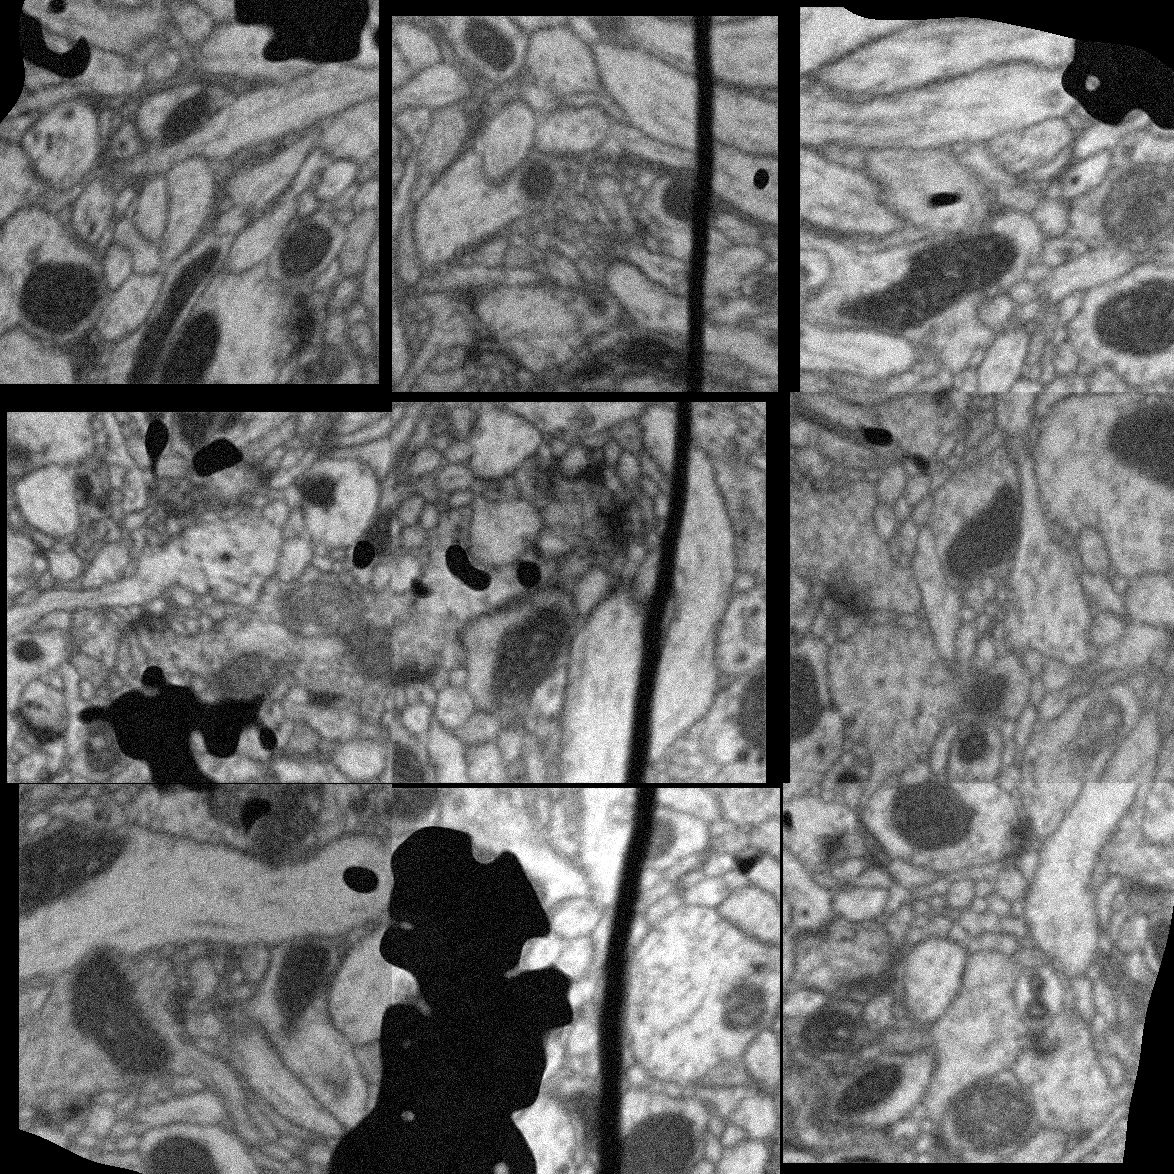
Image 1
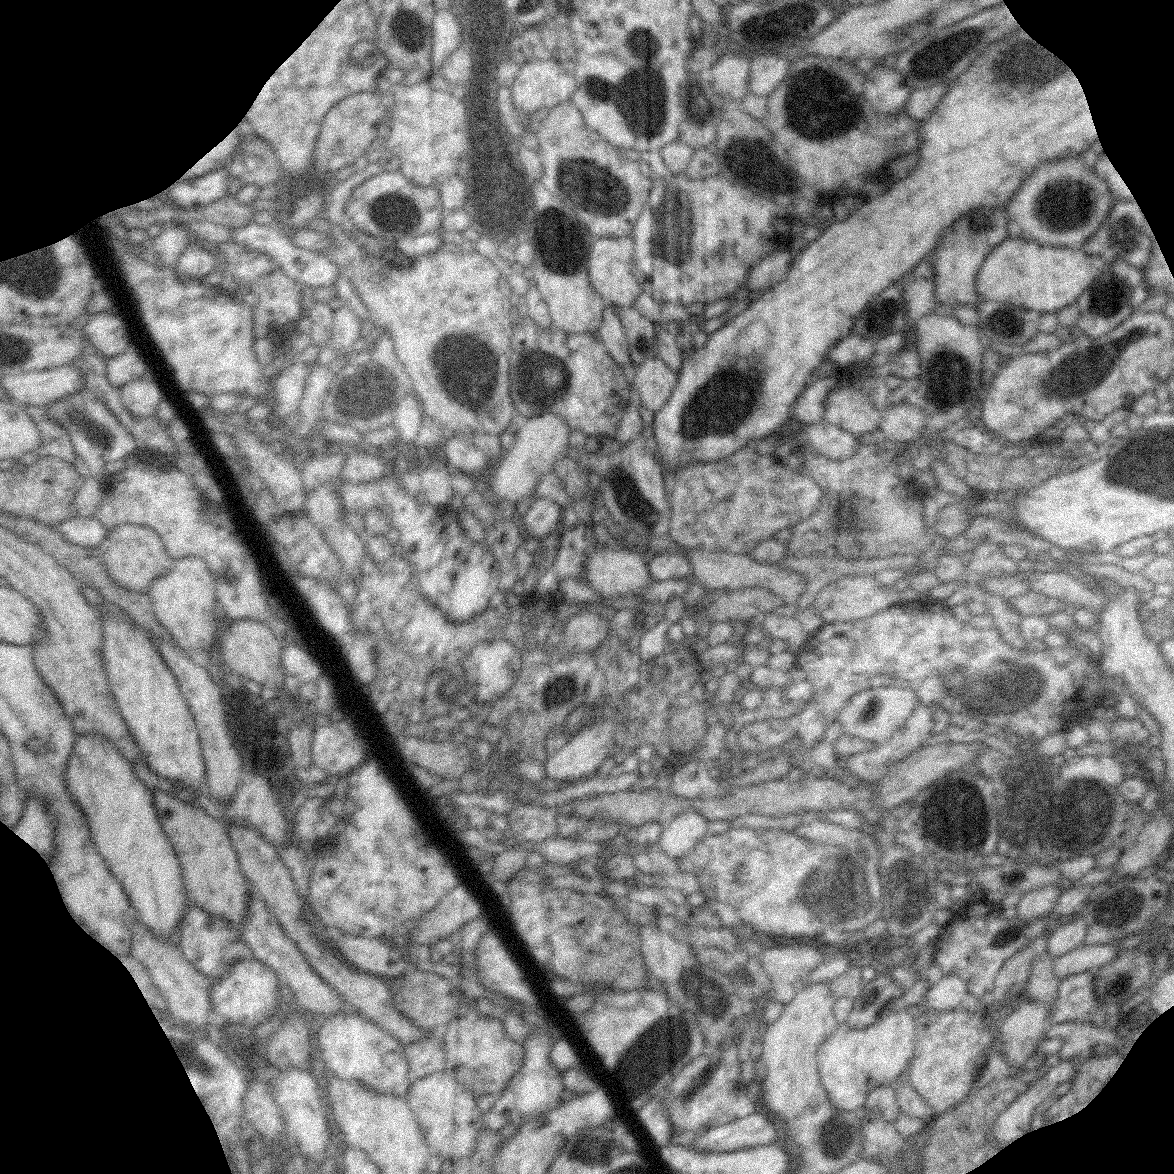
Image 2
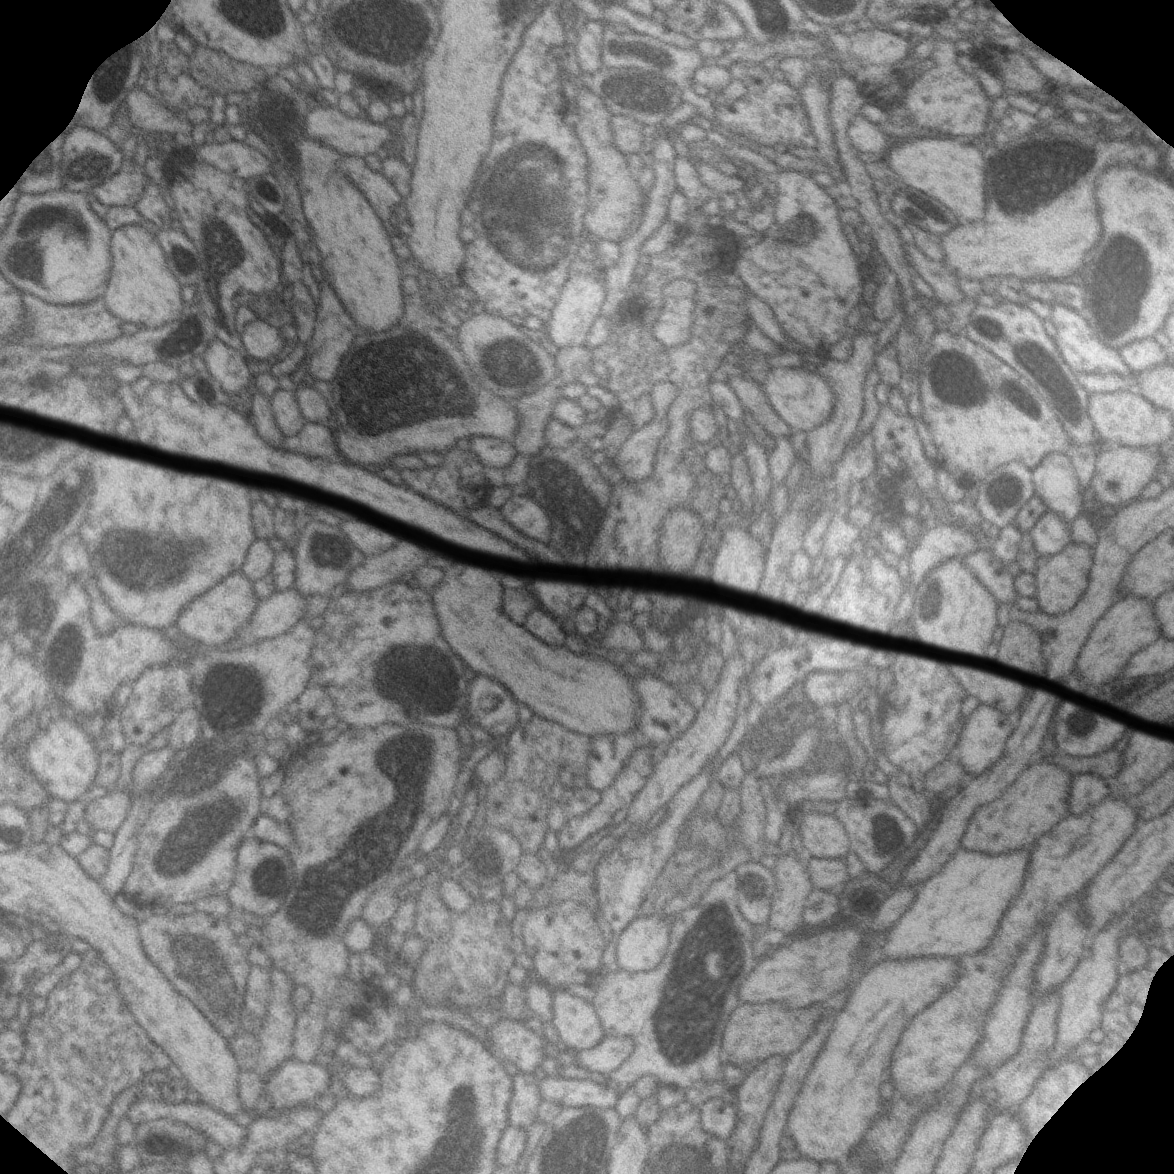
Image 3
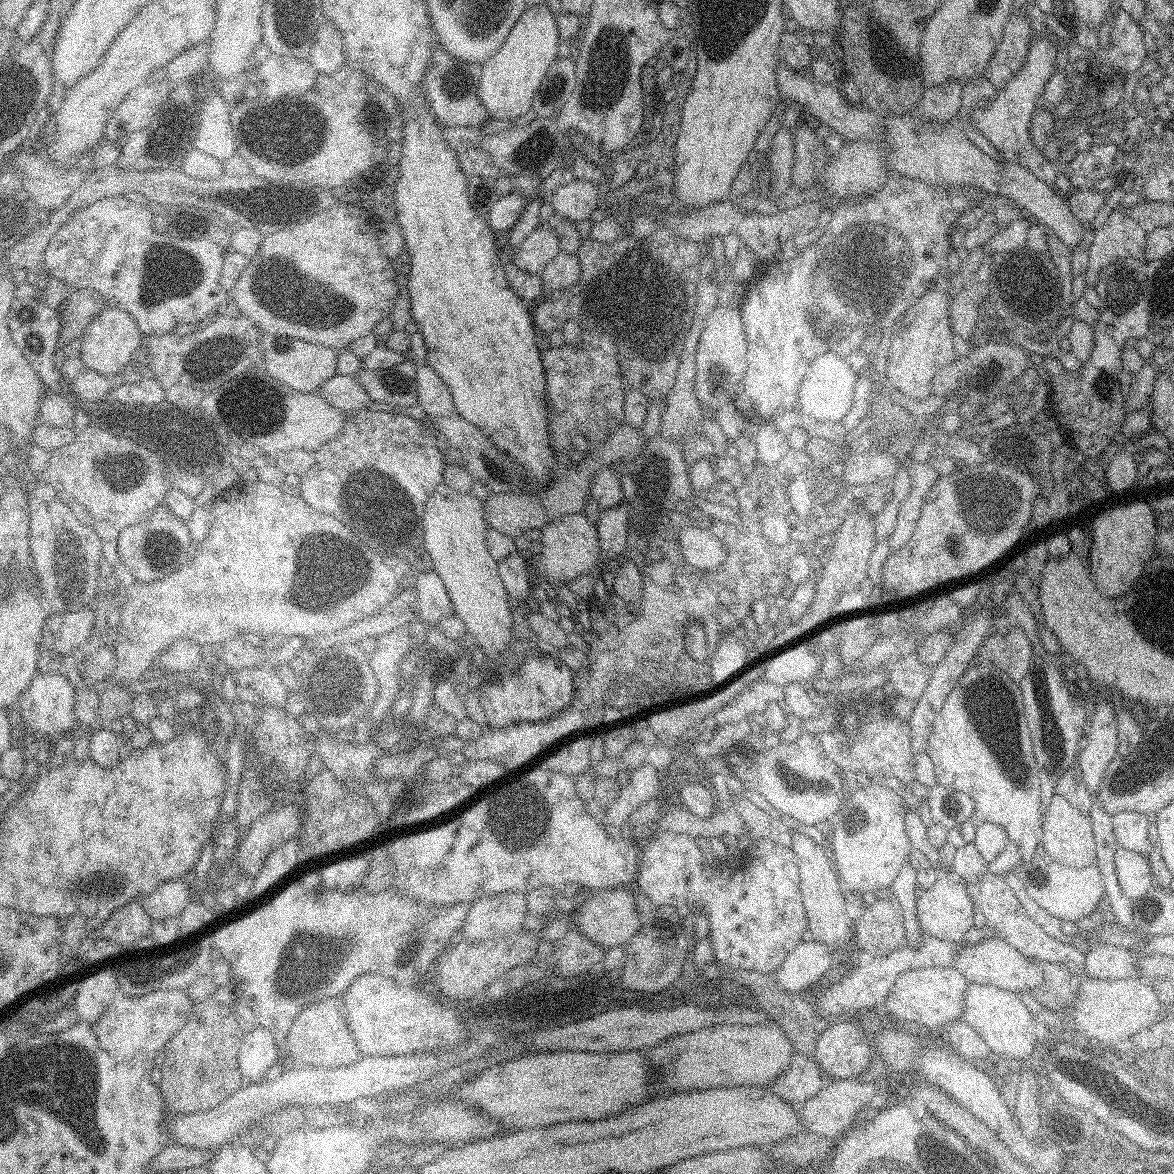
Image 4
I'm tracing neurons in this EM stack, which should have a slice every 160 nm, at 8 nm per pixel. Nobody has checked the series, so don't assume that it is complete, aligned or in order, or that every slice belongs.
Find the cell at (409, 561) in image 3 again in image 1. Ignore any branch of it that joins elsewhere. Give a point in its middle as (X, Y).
(687, 795)

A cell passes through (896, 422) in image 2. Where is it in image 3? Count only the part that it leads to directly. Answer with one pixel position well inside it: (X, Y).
(259, 341)

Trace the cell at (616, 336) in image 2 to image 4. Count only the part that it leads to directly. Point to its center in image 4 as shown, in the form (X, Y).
(341, 391)

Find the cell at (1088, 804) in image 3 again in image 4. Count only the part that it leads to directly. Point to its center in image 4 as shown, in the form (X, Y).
(802, 1081)

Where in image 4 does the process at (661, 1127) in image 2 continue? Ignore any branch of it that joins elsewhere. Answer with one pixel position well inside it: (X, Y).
(1070, 786)

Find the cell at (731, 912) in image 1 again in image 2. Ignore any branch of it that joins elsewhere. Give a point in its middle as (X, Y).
(610, 274)

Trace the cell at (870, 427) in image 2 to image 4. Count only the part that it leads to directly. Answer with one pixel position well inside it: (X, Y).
(533, 253)

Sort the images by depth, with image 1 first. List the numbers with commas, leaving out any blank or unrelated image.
1, 3, 4, 2

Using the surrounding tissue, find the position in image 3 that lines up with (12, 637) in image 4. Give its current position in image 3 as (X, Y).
(200, 1056)

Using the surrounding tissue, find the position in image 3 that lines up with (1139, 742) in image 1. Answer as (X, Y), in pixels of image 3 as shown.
(192, 1044)

